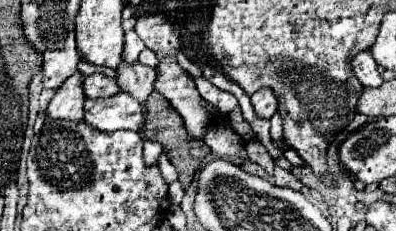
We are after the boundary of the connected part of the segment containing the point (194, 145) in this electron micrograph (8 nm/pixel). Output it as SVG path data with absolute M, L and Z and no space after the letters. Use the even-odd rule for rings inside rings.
M153 91L147 99L147 119L145 119L145 127L143 127L143 133L149 141L157 141L163 145L163 151L167 153L169 161L175 165L177 173L179 173L179 181L183 185L183 189L187 189L193 181L193 175L195 171L199 169L199 165L203 163L203 159L207 157L207 153L211 153L211 149L203 143L203 141L197 141L193 139L187 131L185 131L185 125L183 125L183 119L179 117L179 113L169 105L169 101Z

